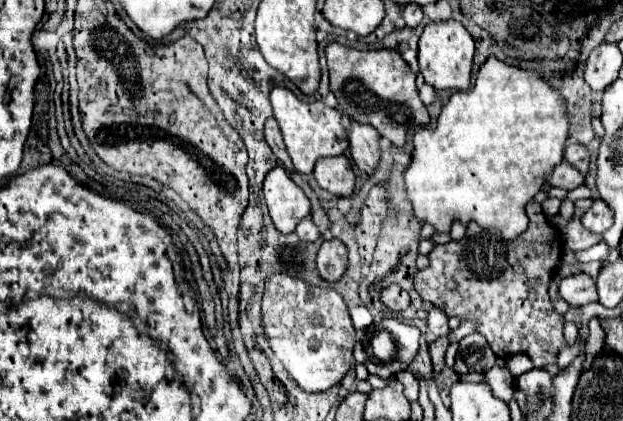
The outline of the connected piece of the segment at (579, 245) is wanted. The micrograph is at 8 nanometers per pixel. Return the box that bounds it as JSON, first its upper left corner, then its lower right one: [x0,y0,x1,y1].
[562,200,602,251]

